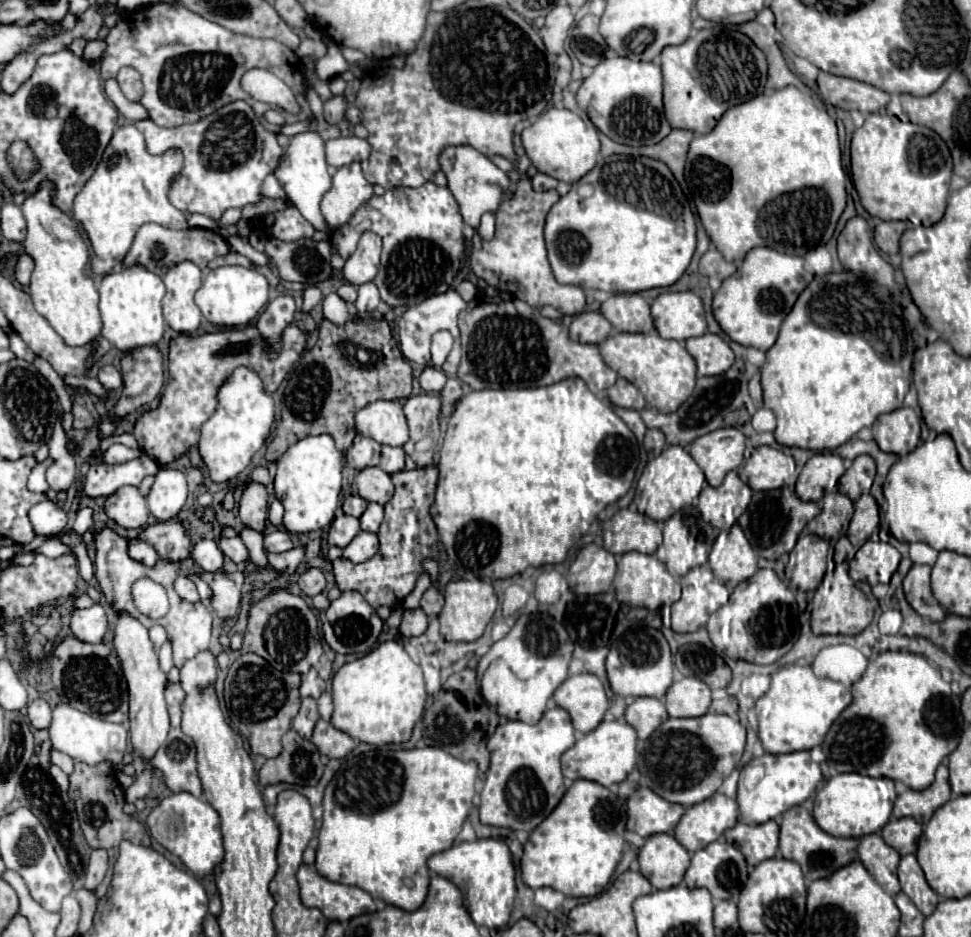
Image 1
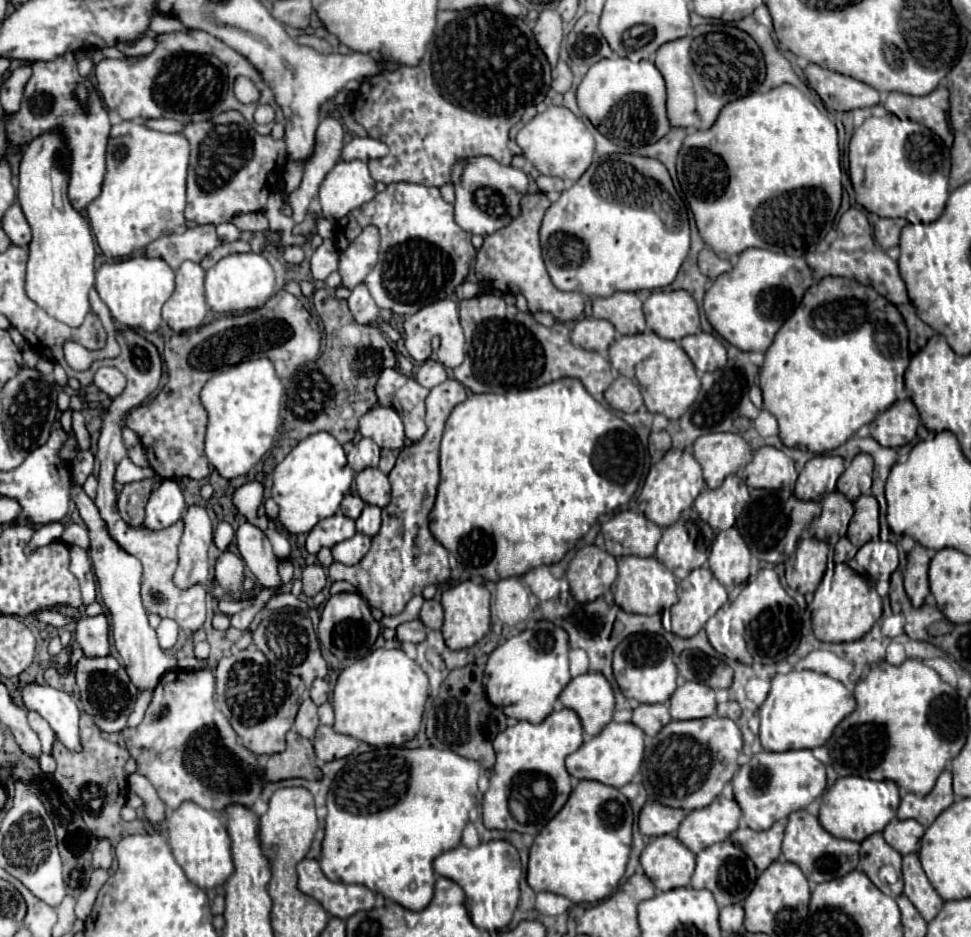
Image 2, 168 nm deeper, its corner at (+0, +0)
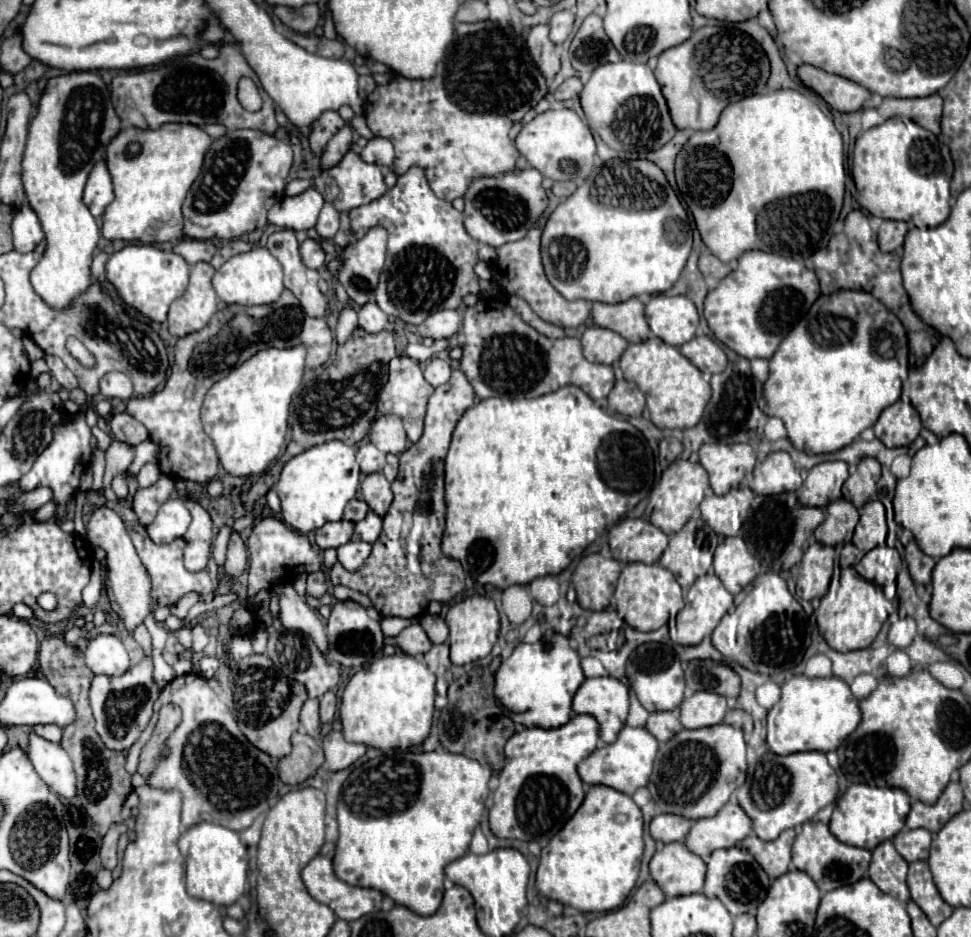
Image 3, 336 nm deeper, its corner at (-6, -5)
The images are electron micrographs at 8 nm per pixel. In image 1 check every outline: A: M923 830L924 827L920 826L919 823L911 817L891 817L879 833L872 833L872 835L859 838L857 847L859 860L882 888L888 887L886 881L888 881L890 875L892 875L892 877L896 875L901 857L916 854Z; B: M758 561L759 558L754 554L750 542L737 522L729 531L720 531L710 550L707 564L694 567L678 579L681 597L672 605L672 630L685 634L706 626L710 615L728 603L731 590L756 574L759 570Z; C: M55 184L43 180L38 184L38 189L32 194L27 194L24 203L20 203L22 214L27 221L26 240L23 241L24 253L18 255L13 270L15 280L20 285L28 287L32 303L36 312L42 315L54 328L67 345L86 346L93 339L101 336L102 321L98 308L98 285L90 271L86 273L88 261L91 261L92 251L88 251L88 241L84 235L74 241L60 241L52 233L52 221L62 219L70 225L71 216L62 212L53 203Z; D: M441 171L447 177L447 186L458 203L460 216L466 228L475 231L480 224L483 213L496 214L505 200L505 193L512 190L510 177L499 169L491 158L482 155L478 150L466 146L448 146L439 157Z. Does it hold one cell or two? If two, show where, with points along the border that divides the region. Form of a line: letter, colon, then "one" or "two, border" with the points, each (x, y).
A: two, border (879, 833), (881, 838), (901, 856)
B: two, border (708, 563), (713, 573), (730, 590)
C: two, border (24, 253), (33, 263), (28, 286)
D: one

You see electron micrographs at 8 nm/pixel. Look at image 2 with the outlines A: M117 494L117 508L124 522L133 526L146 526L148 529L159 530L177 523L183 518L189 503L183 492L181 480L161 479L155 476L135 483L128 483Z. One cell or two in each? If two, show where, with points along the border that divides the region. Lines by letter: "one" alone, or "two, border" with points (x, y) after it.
A: two, border (161, 479), (152, 488), (147, 498), (144, 507), (143, 525)

